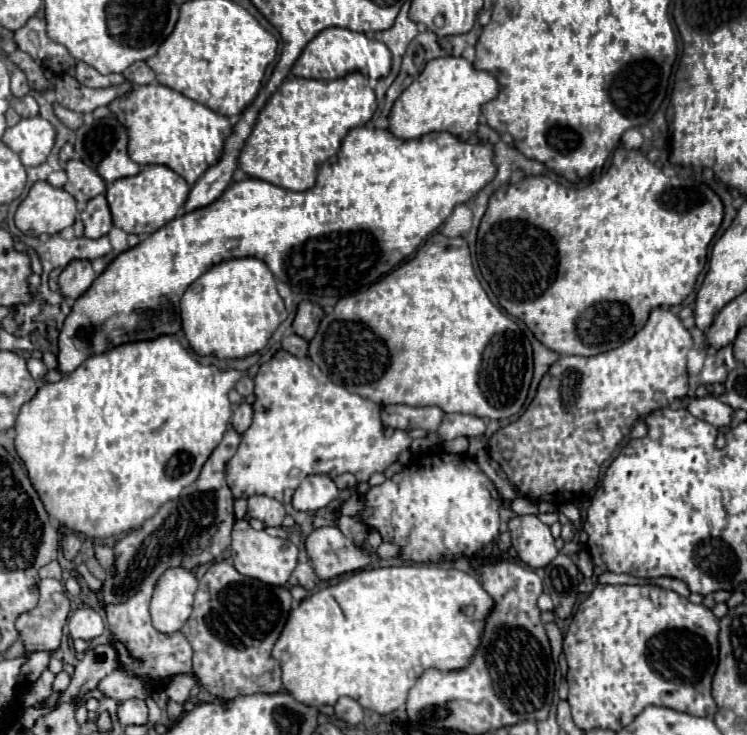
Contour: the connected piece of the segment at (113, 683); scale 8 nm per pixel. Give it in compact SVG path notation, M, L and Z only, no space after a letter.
M115 668L103 682L99 688L107 698L113 698L117 702L127 700L127 698L147 698L151 694L149 688L145 688L145 684L141 684L141 680L137 680L135 676L129 676L123 668Z

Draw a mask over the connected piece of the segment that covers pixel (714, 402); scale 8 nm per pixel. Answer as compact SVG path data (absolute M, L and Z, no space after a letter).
M705 396L705 398L693 398L687 406L687 410L695 416L701 418L713 426L727 426L731 422L731 408L729 404L717 400L715 396Z

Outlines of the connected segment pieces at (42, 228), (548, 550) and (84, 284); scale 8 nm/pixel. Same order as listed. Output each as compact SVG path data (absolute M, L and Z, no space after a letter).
M35 182L15 212L15 224L23 234L53 236L73 226L75 216L77 208L69 192L53 188L47 182Z
M537 516L511 518L509 532L519 558L529 568L543 568L559 554L549 526L545 526Z
M73 260L59 276L59 290L65 298L77 300L89 290L95 278L97 274L93 272L89 260Z

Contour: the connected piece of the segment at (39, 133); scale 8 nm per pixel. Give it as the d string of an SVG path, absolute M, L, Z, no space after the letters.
M41 116L23 118L13 128L7 128L1 140L21 156L21 162L27 168L39 166L51 154L51 148L55 144L55 128Z

